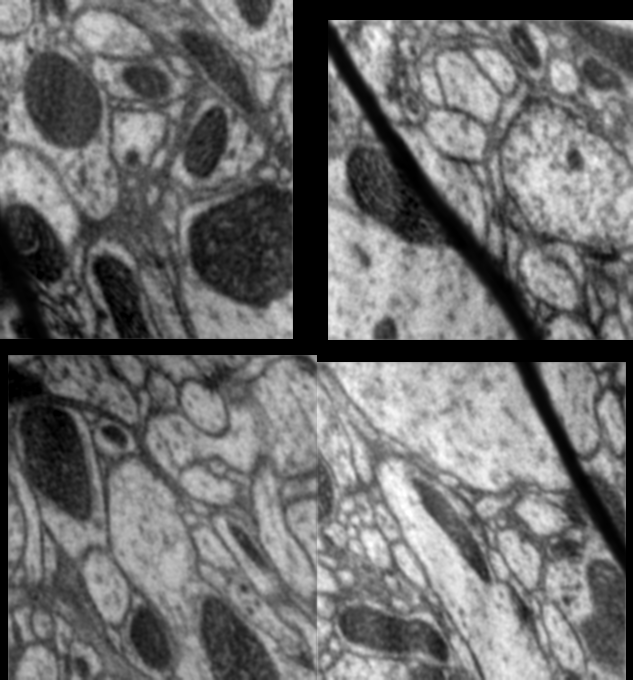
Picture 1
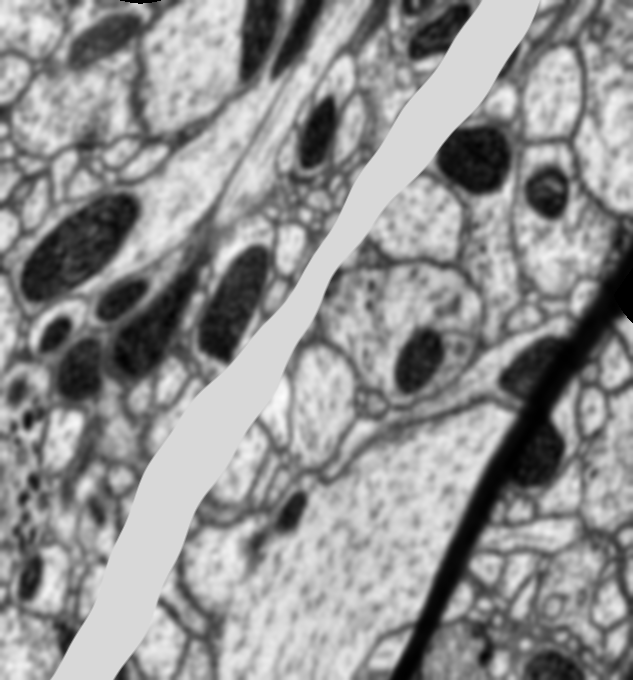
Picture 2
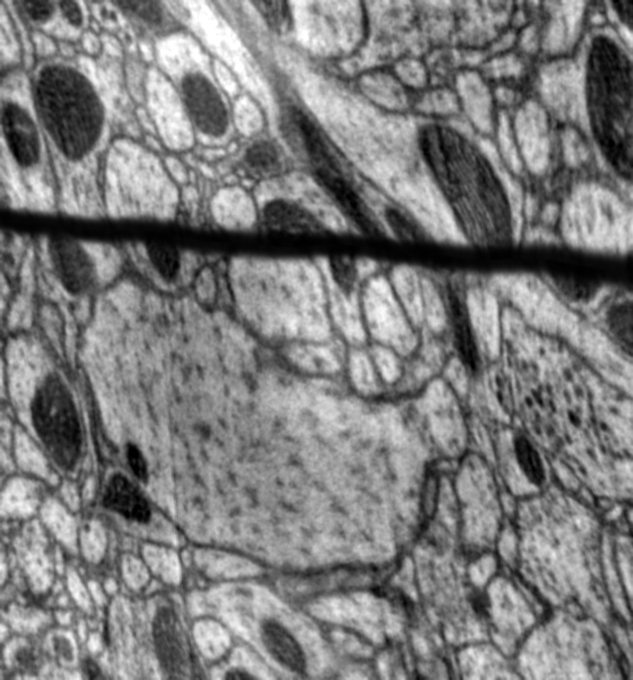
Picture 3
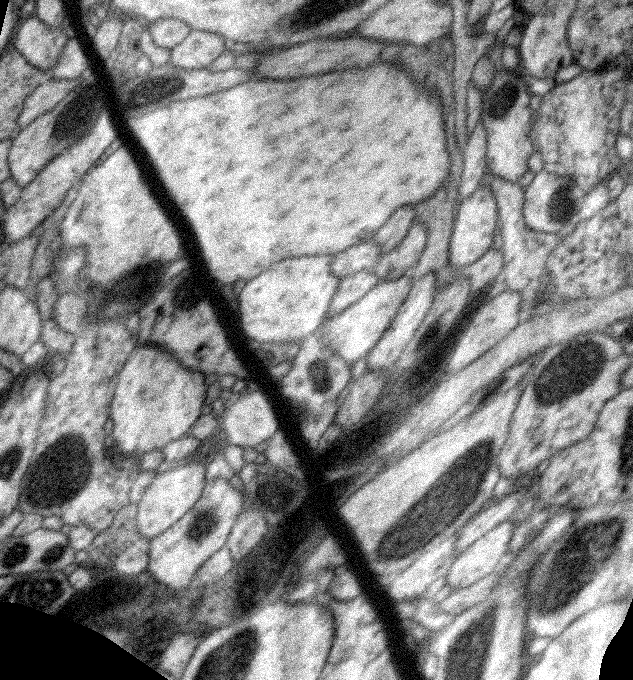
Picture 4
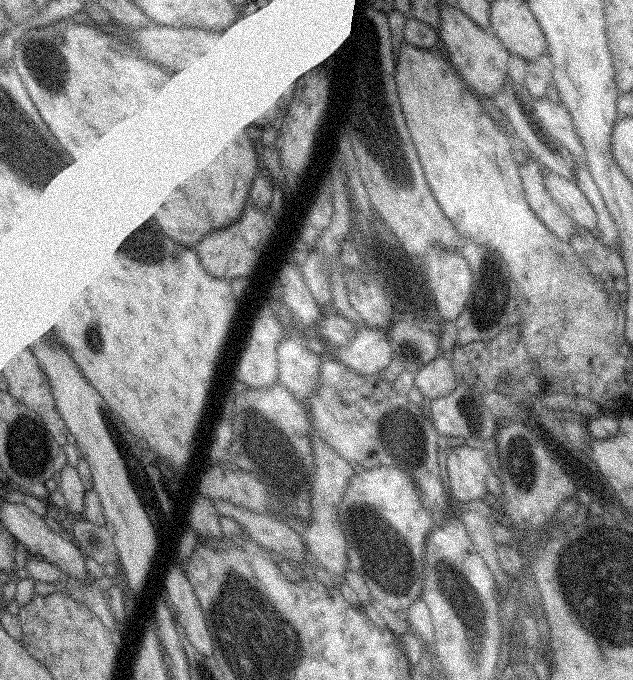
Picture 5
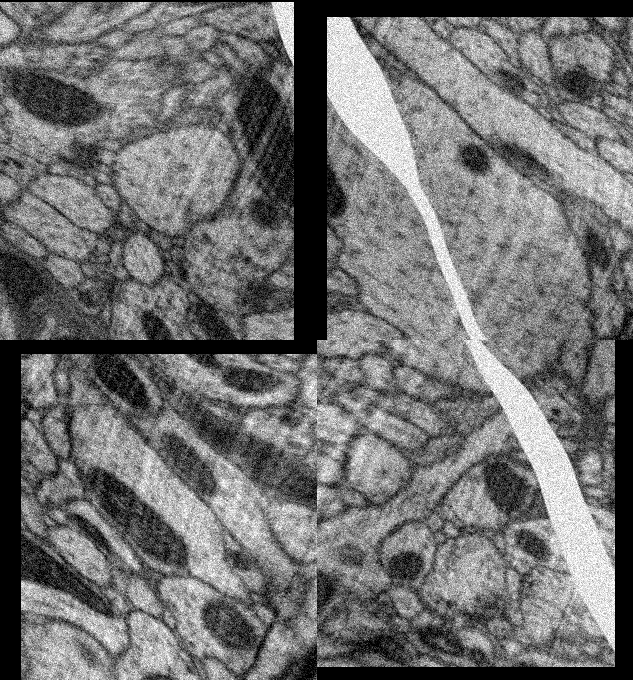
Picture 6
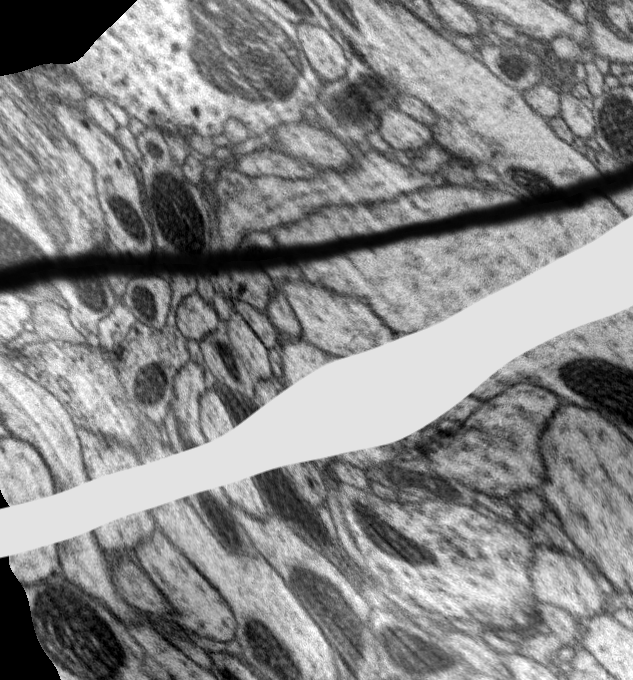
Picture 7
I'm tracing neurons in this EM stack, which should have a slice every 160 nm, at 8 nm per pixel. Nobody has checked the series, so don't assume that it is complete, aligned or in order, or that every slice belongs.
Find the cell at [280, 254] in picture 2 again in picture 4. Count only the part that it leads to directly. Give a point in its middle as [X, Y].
[256, 417]

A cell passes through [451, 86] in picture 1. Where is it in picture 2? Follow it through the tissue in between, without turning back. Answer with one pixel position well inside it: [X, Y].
[348, 134]

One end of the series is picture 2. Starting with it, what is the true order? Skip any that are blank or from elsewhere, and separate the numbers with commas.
2, 3, 4, 6, 7, 5, 1

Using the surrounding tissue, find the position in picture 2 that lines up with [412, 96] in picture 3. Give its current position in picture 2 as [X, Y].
[126, 168]

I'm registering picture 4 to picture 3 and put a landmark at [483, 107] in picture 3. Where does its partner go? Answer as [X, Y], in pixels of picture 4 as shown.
[428, 574]

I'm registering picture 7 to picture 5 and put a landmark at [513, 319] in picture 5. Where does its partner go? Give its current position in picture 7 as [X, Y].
[165, 405]

